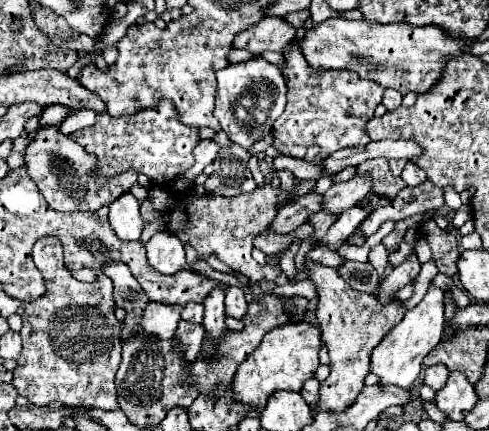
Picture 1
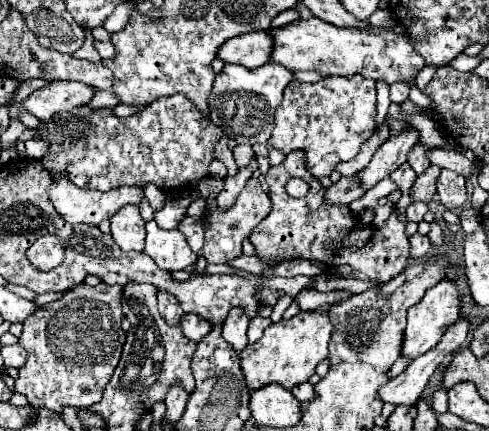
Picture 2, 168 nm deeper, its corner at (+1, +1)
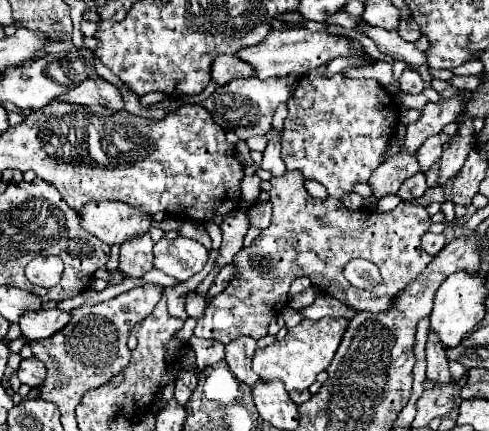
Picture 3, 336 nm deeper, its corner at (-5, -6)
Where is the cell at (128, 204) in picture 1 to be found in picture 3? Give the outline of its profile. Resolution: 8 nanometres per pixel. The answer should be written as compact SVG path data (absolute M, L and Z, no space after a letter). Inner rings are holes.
M147 235L131 239L121 245L121 255L119 255L119 271L125 277L139 279L147 271L153 269L153 239Z

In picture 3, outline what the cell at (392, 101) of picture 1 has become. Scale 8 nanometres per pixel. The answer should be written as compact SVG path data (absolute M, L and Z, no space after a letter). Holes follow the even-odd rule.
M405 67L399 83L401 83L401 91L405 91L405 93L421 93L425 87L419 71L415 71L411 67Z

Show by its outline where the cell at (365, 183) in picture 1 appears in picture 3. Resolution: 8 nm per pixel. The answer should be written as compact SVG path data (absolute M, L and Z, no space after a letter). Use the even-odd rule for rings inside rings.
M463 93L455 95L451 99L441 97L437 103L427 103L423 107L423 115L419 117L419 121L415 121L407 127L405 149L401 153L409 153L409 155L417 153L427 137L441 133L441 129L447 123L455 123L455 119L461 115L463 107L465 107Z

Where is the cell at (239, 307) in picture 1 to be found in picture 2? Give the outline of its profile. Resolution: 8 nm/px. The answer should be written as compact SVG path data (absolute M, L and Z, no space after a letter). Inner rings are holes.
M231 308L229 316L223 322L223 338L237 352L241 352L247 346L247 336L245 336L247 324L249 324L249 318L239 308Z

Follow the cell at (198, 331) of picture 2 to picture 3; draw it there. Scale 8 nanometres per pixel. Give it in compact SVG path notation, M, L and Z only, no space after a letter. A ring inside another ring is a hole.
M191 337L191 339L189 339L189 345L191 345L191 349L195 351L195 357L197 357L195 365L197 365L199 371L203 371L203 369L207 369L207 367L211 367L211 365L217 365L219 361L225 359L225 351L223 351L225 347L223 347L221 343L211 341L211 339Z

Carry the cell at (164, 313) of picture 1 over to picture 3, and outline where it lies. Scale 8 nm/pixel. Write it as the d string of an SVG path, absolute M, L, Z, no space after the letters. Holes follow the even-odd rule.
M211 250L205 267L202 271L195 274L193 279L189 279L189 281L185 281L185 283L177 283L177 285L173 285L173 287L165 287L163 295L167 297L167 309L169 309L169 313L171 313L173 317L179 317L179 319L183 319L183 321L189 317L189 315L185 313L185 297L187 297L189 291L195 291L195 287L197 287L214 268L217 255L219 255L219 250Z

